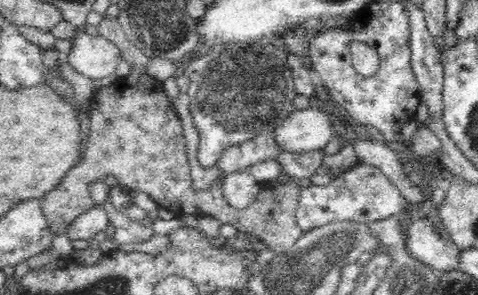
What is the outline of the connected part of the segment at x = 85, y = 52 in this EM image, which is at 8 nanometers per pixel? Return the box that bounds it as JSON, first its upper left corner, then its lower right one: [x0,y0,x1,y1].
[66,32,123,80]

